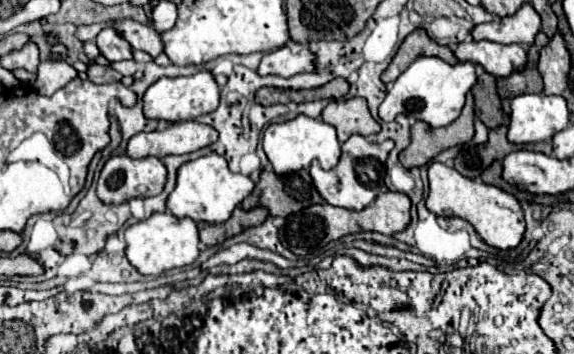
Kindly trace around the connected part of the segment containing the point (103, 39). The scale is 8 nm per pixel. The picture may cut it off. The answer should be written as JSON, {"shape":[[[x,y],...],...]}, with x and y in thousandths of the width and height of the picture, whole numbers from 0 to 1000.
{"shape":[[[197,76],[176,82],[166,116],[169,116],[169,133],[172,133],[176,155],[186,172],[214,172],[214,167],[228,167],[232,161],[228,127]]]}

